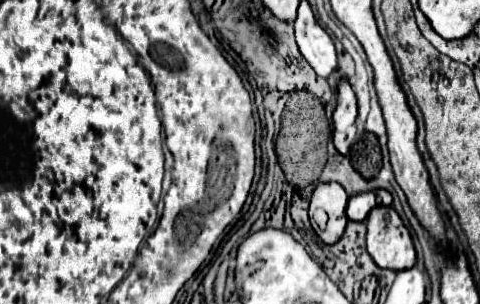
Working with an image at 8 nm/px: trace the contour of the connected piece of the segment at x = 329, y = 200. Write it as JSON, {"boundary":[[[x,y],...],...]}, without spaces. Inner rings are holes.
{"boundary":[[[319,183],[311,195],[311,205],[309,213],[315,209],[323,209],[329,215],[329,221],[325,227],[319,227],[315,223],[313,229],[315,233],[325,241],[325,243],[335,243],[345,231],[347,225],[347,215],[345,215],[345,205],[347,205],[347,193],[339,183]]]}

